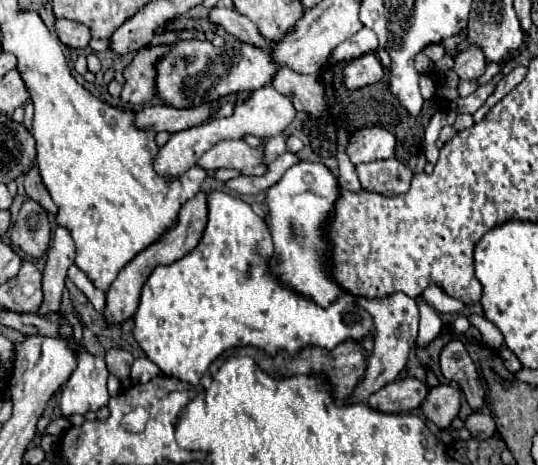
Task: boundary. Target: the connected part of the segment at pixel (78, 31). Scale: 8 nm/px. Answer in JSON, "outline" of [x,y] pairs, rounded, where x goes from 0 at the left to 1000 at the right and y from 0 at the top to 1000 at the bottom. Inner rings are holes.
{"outline":[[[106,43],[102,60],[106,60],[110,86],[128,103],[162,103],[169,90],[169,65],[151,47]]]}

